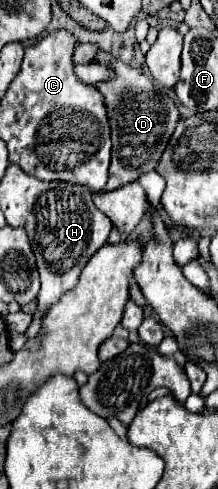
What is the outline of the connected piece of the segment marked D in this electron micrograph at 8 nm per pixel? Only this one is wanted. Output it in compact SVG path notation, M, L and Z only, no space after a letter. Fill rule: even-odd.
M98 51L94 61L114 71L112 79L96 83L106 101L110 135L112 135L110 179L104 191L114 191L126 183L136 181L142 173L152 171L158 165L160 155L164 153L168 139L172 137L174 127L180 119L180 113L176 103L164 91L160 91L140 69L126 65L124 61L106 51Z

